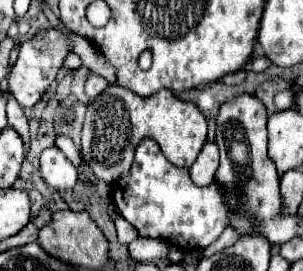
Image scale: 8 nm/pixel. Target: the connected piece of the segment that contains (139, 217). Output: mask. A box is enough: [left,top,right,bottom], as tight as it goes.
[113,139,231,249]

